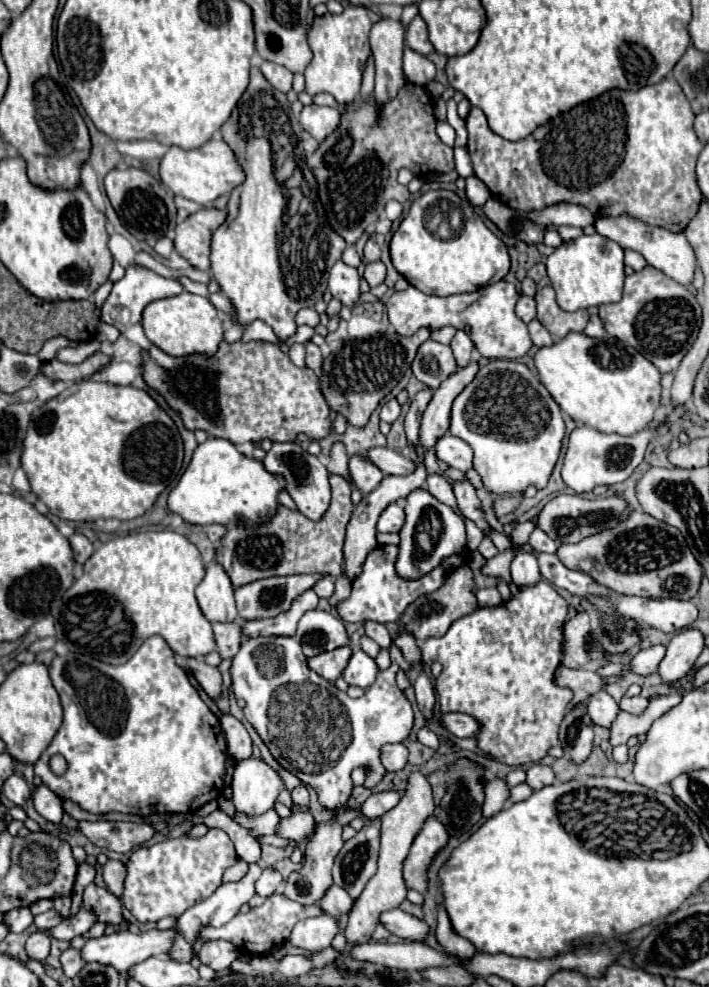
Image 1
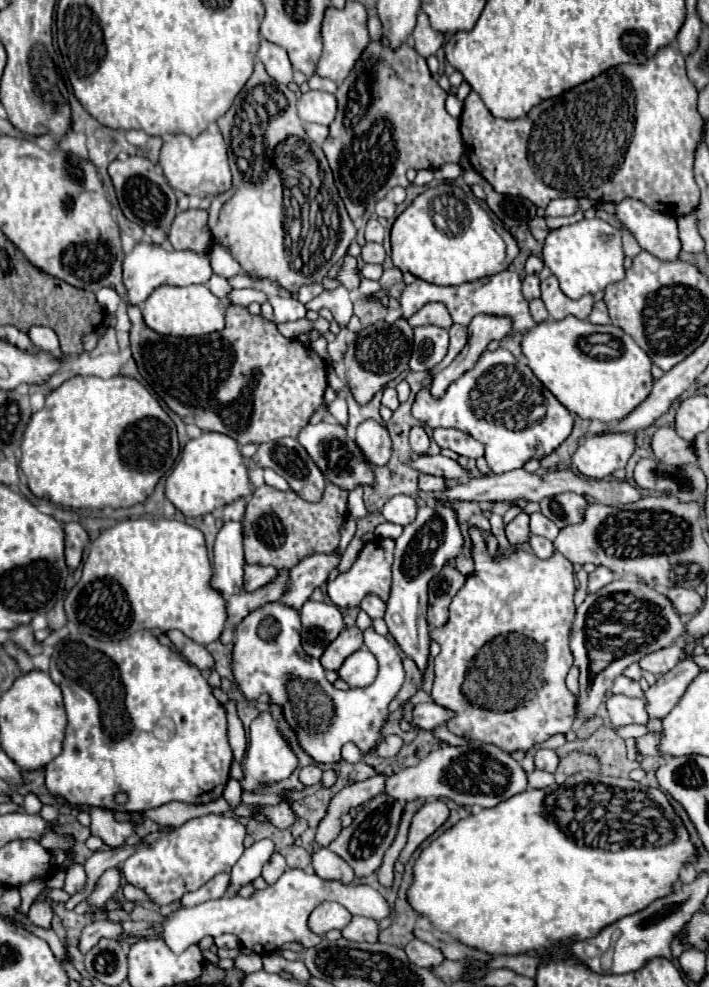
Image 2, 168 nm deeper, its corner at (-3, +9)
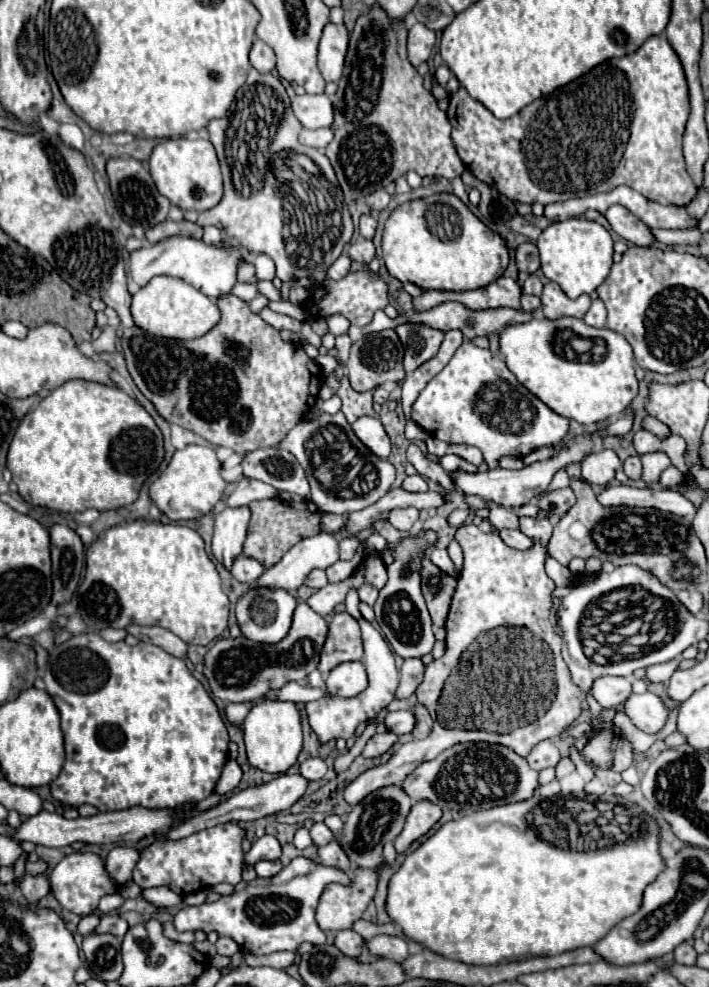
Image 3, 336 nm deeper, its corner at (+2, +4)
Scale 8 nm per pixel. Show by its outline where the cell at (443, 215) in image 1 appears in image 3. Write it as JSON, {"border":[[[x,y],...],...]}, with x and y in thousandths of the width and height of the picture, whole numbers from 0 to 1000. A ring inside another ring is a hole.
{"border":[[[614,196],[563,208],[540,232],[540,264],[549,277],[566,287],[577,285],[599,295],[678,293],[709,279],[718,263],[711,243],[636,196]]]}

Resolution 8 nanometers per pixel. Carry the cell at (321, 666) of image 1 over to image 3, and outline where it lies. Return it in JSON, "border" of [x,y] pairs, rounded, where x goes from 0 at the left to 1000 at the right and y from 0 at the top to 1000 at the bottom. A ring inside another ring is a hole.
{"border":[[[475,621],[464,631],[464,643],[453,660],[450,680],[461,684],[470,676],[487,670],[509,670],[512,653],[504,629],[492,621]]]}

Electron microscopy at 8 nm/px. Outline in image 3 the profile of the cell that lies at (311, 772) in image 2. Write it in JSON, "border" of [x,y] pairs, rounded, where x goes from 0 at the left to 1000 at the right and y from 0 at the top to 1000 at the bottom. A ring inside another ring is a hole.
{"border":[[[433,769],[425,773],[425,785],[433,791],[450,791],[461,783],[461,773],[456,769]]]}

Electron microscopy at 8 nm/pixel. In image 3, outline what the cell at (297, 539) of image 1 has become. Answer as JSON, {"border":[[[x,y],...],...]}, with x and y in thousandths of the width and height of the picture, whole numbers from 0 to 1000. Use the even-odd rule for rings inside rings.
{"border":[[[368,506],[368,508],[357,508],[351,512],[351,516],[354,516],[354,530],[351,530],[348,546],[343,552],[343,562],[368,568],[368,572],[374,576],[391,572],[396,568],[396,564],[425,546],[453,540],[456,518],[447,516],[447,512],[441,512],[441,508],[433,508],[433,506],[427,506],[427,508]]]}

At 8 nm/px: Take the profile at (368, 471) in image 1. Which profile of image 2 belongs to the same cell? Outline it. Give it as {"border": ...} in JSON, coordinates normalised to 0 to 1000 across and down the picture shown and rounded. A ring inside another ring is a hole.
{"border":[[[513,426],[502,434],[502,446],[505,446],[505,452],[511,454],[513,462],[525,470],[542,472],[550,466],[550,460],[553,460],[550,440],[547,440],[544,432],[533,430],[530,426]]]}

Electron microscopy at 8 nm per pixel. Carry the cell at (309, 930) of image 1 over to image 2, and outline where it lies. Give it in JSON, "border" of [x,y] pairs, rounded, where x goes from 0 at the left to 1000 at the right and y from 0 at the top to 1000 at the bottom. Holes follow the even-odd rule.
{"border":[[[454,914],[443,924],[437,926],[437,942],[449,948],[457,948],[465,942],[482,942],[496,932],[496,926],[477,914]]]}

